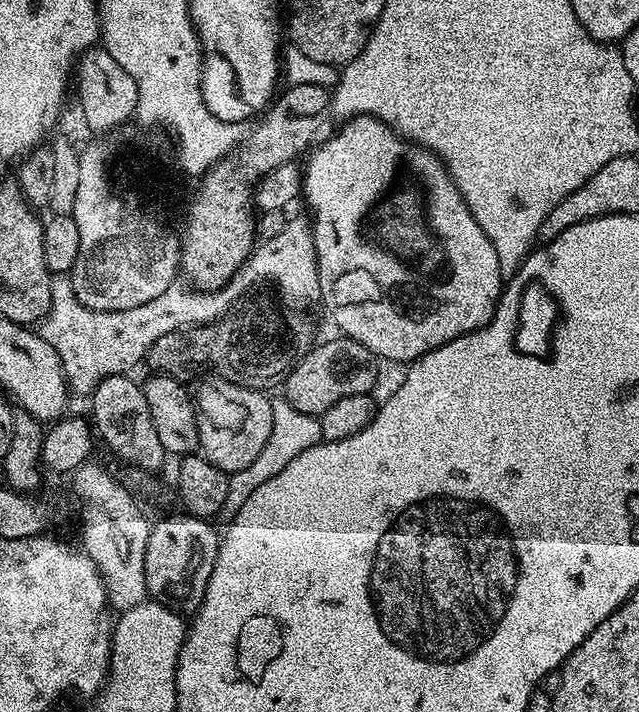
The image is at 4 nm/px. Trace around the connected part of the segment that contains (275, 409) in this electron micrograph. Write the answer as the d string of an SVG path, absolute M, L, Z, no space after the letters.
M283 396L273 397L271 401L271 432L262 452L258 454L250 466L229 475L228 501L231 505L244 504L258 486L262 486L270 478L274 478L275 474L284 470L294 458L298 458L303 450L308 450L321 443L321 426L317 417L303 414L302 411L291 406Z

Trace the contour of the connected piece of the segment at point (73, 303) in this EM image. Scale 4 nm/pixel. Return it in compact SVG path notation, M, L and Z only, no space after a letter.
M289 219L282 234L261 243L223 288L197 290L187 283L174 282L166 294L158 294L158 298L150 298L150 302L130 310L103 312L88 308L78 302L71 275L57 275L52 309L40 321L38 331L54 350L58 350L58 358L62 358L64 373L68 375L69 389L73 393L91 394L106 378L131 373L131 368L147 357L150 346L154 346L162 334L179 332L197 324L212 324L247 293L244 291L251 284L264 284L267 280L276 280L277 290L288 300L297 300L300 304L320 300L316 246L307 219Z

